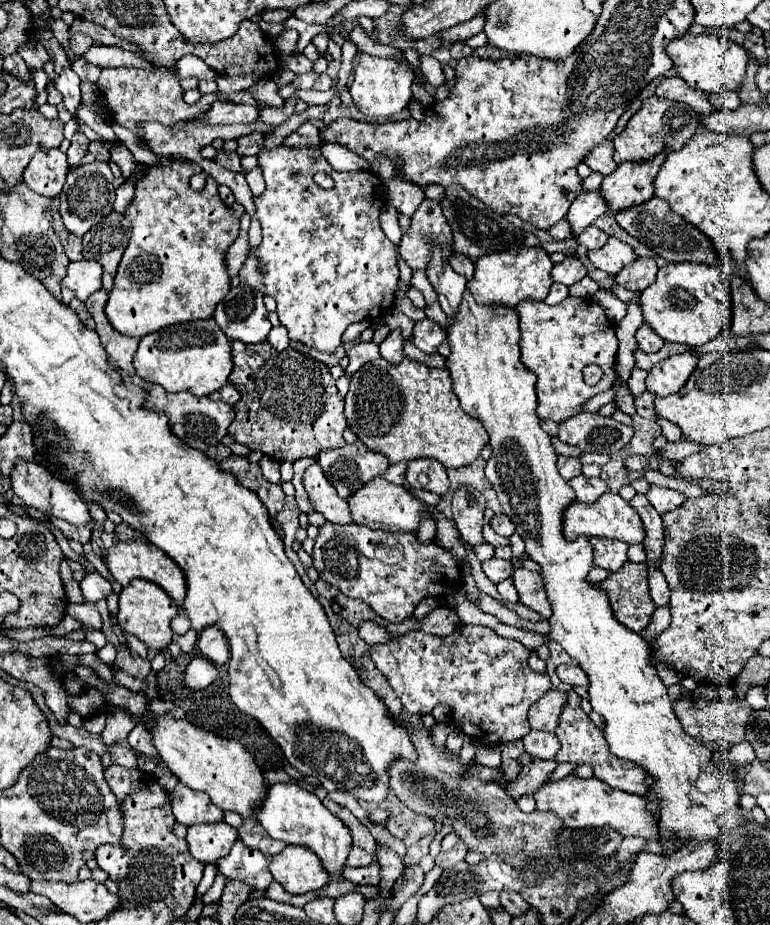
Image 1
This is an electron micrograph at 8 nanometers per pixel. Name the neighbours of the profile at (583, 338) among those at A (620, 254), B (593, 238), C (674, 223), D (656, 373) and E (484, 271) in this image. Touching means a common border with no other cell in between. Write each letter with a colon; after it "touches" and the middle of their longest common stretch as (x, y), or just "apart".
A: apart
B: apart
C: apart
D: apart
E: touches (528, 299)

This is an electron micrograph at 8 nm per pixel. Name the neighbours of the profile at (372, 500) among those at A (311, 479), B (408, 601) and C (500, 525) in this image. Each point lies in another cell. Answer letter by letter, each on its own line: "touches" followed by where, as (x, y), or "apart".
A: touches (350, 510)
B: touches (383, 529)
C: apart

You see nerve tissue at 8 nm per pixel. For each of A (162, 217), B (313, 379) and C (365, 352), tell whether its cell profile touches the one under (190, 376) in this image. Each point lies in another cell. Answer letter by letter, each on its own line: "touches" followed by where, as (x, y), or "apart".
A: touches (175, 324)
B: touches (232, 362)
C: apart

